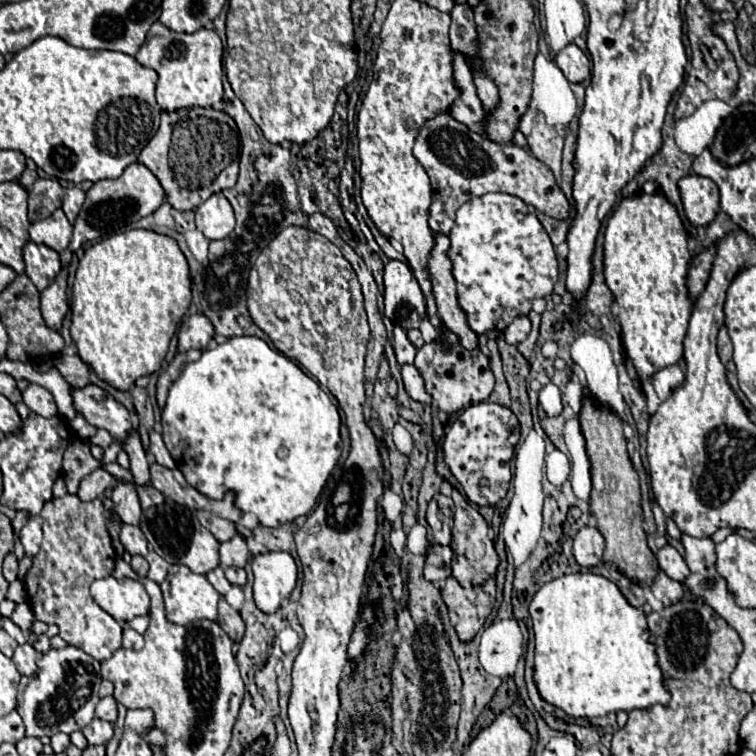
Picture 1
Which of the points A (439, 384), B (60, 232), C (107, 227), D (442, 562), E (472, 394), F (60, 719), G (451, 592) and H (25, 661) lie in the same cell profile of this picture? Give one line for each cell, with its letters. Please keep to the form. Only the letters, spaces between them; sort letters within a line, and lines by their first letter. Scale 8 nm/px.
A E
B
C
D
F
G
H

